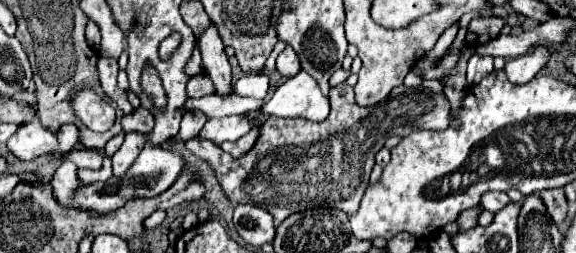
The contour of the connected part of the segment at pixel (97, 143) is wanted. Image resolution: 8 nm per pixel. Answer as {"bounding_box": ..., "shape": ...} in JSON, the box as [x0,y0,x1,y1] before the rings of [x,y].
{"bounding_box":[78,109,122,149],"shape":[[[118,109],[116,125],[114,125],[110,131],[106,131],[106,133],[94,133],[94,131],[88,131],[86,127],[80,125],[80,129],[78,129],[78,131],[80,131],[78,141],[84,145],[84,149],[104,149],[104,145],[106,145],[114,135],[118,135],[118,133],[122,131],[120,119],[122,119],[122,113],[120,113],[120,109]]]}

